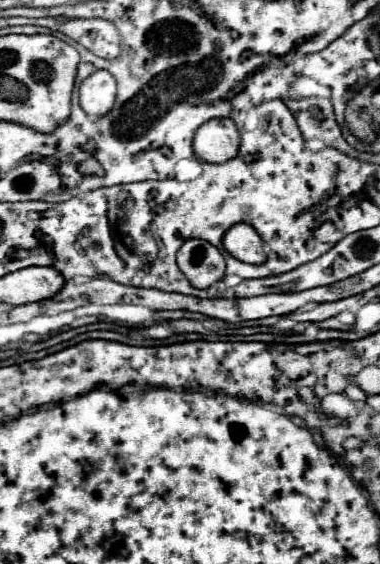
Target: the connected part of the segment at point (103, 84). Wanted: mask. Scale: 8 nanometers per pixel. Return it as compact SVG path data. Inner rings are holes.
M104 69L92 73L80 85L80 107L92 119L100 119L100 115L108 115L110 109L114 107L114 99L116 99L116 81Z

